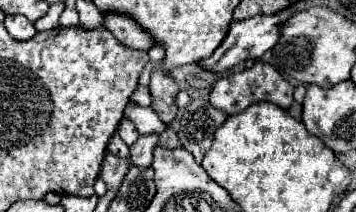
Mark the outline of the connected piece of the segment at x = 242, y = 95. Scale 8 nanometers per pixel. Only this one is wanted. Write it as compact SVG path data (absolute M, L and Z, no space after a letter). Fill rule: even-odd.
M255 62L251 68L247 68L243 72L229 74L229 76L223 76L221 80L217 80L213 92L209 94L209 100L215 108L223 110L225 114L243 112L247 106L257 104L257 102L273 102L287 110L293 104L293 86L271 64Z

